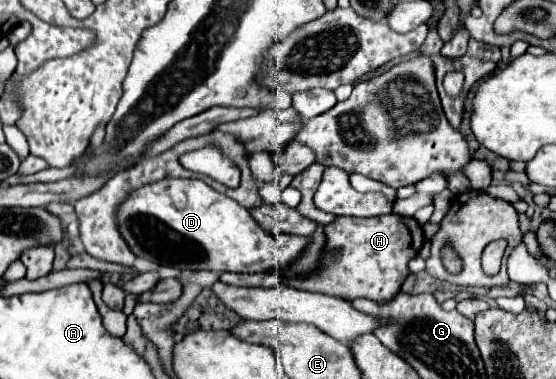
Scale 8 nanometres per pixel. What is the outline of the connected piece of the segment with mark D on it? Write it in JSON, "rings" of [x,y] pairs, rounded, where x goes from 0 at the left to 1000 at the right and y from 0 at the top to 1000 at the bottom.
{"rings":[[[297,472],[239,504],[214,551],[214,609],[228,631],[236,662],[246,678],[268,683],[282,699],[304,699],[318,710],[383,710],[419,720],[480,720],[523,699],[545,673],[559,625],[545,620],[495,620],[455,578],[451,557],[430,541],[423,525],[387,504],[362,472]]]}

